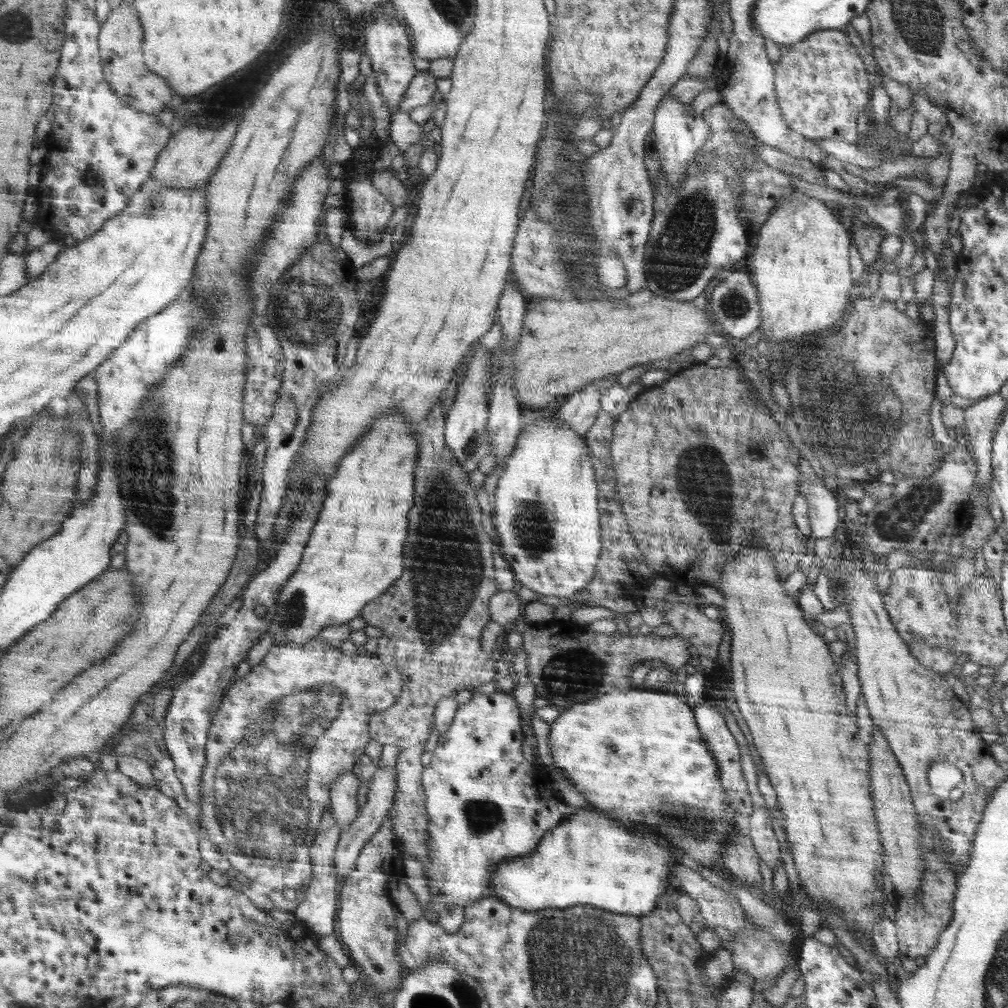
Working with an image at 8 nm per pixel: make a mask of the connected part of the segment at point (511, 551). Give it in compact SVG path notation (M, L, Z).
M557 416L523 428L517 450L509 456L495 490L493 526L501 536L499 550L513 566L517 582L543 596L571 598L575 592L581 592L593 580L593 570L599 560L601 526L597 484L583 440L583 436L575 434L563 420L557 420Z

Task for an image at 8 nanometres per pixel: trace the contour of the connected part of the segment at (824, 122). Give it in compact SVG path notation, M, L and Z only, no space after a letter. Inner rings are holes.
M819 30L811 32L805 36L805 40L797 44L789 44L781 48L781 58L773 64L773 92L775 92L775 102L777 108L787 124L789 130L805 136L807 140L817 140L817 138L841 138L847 140L849 144L855 142L855 120L859 110L867 102L867 78L863 64L857 56L857 52L851 48L847 34L841 30Z

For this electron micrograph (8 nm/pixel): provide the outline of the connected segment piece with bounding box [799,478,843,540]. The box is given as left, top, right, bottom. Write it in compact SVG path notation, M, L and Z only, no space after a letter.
M821 480L801 482L799 492L803 494L807 508L809 508L809 526L811 526L811 540L817 538L833 538L835 528L843 522L837 510L837 498L833 498L823 486Z

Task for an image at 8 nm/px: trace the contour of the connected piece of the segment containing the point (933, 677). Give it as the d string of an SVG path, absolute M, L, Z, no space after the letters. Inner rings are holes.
M841 560L845 566L843 590L849 598L849 620L857 640L855 656L861 696L865 698L875 730L885 736L903 770L917 810L919 828L931 838L935 850L941 848L941 852L945 852L947 866L953 870L953 876L959 878L965 868L969 868L969 860L973 860L973 840L977 840L983 812L993 800L997 788L1005 784L1007 772L995 764L981 736L961 736L967 730L971 732L973 726L965 706L955 698L947 680L937 672L925 670L925 666L921 666L909 652L909 646L895 634L883 608L881 594L873 584L873 574L863 574L861 562ZM937 762L949 762L963 774L963 800L957 800L953 806L937 806L943 804L943 800L929 792L927 772Z

